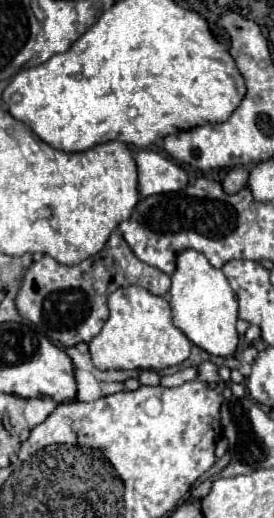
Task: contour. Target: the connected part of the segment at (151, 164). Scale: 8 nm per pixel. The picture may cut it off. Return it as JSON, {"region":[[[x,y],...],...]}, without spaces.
{"region":[[[156,151],[136,153],[136,165],[140,193],[144,197],[180,191],[180,187],[188,185],[186,171]]]}

